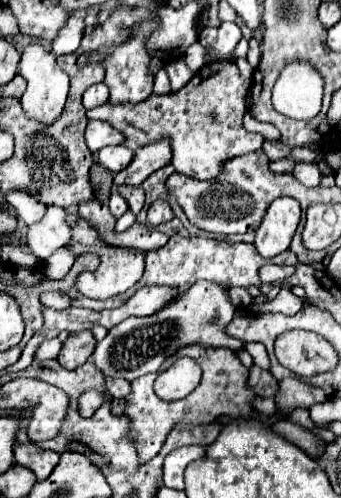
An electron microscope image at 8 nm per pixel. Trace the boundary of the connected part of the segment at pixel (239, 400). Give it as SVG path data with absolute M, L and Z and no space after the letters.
M191 344L191 346L179 348L177 356L195 358L199 362L199 366L203 368L201 384L189 396L185 396L181 400L173 400L173 402L165 402L165 400L157 398L157 394L153 392L153 382L155 382L157 374L145 374L145 376L133 380L131 382L131 392L125 396L123 414L131 420L129 438L135 444L135 450L137 450L137 456L139 456L141 464L149 462L155 454L159 454L167 434L177 424L201 426L201 424L217 422L225 416L229 416L229 418L249 418L249 416L255 414L251 404L249 404L255 398L255 394L247 388L249 372L241 364L241 360L237 358L235 352L231 352L229 348L209 348L209 346L203 346L203 344Z

